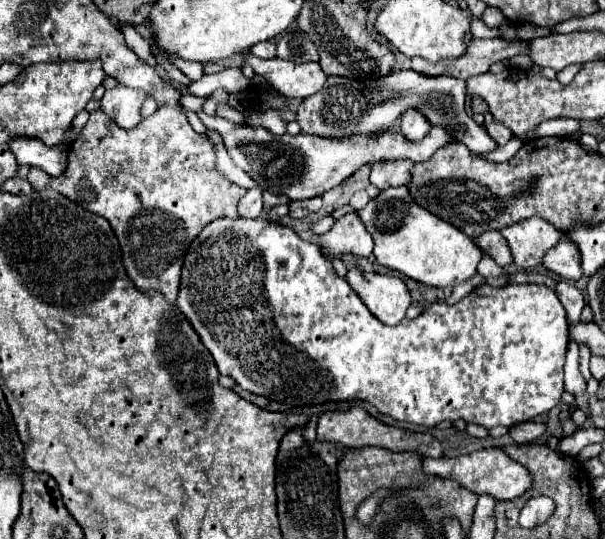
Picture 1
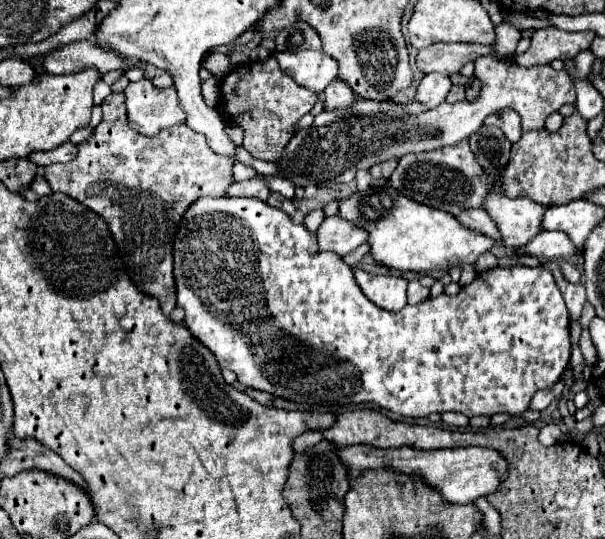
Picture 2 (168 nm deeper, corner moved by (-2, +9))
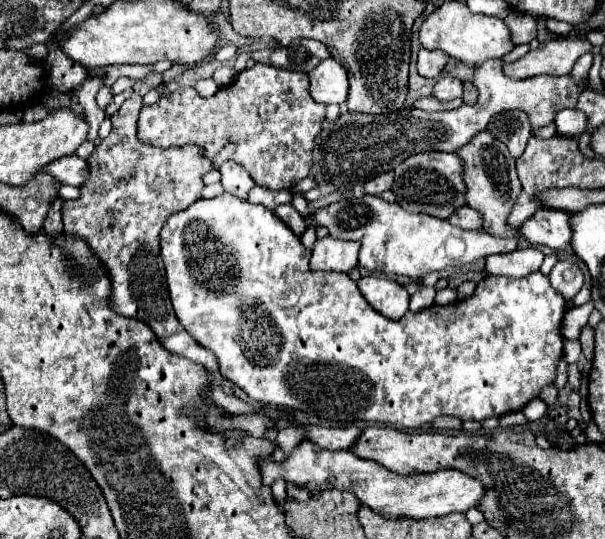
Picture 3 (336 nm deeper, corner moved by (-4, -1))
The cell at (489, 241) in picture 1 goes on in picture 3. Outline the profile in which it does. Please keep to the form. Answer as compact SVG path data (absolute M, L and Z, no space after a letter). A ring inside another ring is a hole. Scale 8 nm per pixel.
M462 206L462 208L458 208L458 210L448 218L448 222L450 222L452 226L464 228L464 230L480 230L480 226L482 226L482 216L480 216L476 210L472 210L470 206Z

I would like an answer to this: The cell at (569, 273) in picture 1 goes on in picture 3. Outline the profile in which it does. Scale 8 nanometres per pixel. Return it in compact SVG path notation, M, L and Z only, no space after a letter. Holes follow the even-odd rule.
M536 248L514 250L508 254L486 256L486 272L492 276L514 276L522 278L530 272L536 272L544 260L544 254Z

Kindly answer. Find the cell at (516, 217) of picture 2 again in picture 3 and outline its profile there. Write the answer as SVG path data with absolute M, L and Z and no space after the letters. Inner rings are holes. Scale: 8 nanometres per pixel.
M478 132L466 146L456 150L460 162L462 162L462 174L466 184L466 204L482 214L482 230L492 236L516 236L518 230L506 226L506 218L510 212L510 206L516 200L518 192L518 174L514 166L514 158L510 156L508 148L492 138L490 132Z

